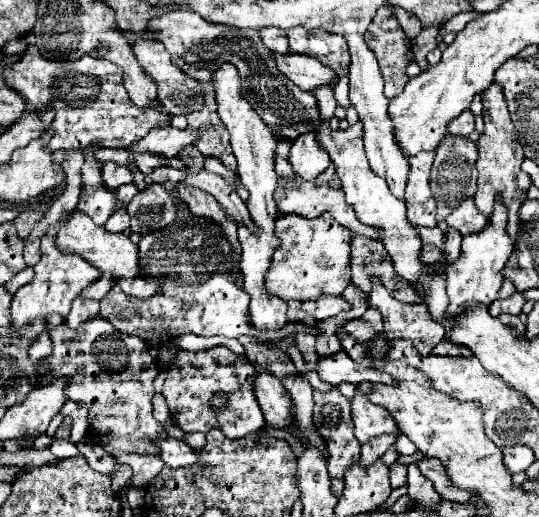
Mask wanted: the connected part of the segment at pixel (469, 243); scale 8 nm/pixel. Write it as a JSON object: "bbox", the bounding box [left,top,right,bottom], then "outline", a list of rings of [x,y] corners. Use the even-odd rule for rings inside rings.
{"bbox":[446,201,514,315],"outline":[[[496,201],[492,217],[488,217],[488,223],[482,231],[470,233],[462,239],[462,253],[454,263],[446,265],[446,291],[448,291],[448,313],[460,315],[460,311],[466,307],[468,301],[478,301],[484,305],[490,305],[500,291],[500,285],[504,281],[502,267],[508,261],[508,257],[514,251],[514,241],[510,239],[506,231],[508,223],[508,209],[502,201]]]}

